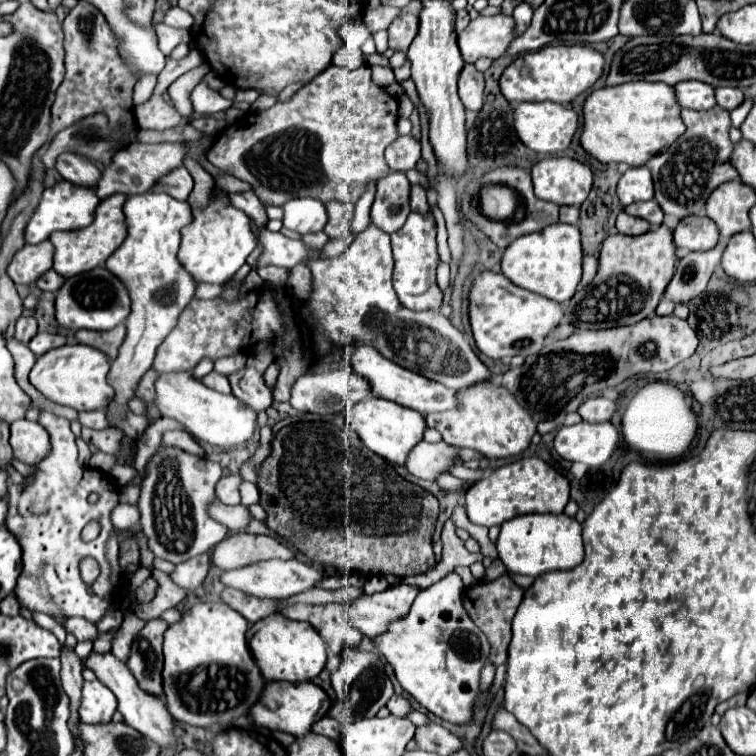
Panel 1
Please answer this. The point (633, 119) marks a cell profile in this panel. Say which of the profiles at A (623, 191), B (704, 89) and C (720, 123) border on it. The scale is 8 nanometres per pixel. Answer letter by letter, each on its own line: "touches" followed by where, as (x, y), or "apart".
A: touches (636, 166)
B: touches (676, 98)
C: touches (673, 141)

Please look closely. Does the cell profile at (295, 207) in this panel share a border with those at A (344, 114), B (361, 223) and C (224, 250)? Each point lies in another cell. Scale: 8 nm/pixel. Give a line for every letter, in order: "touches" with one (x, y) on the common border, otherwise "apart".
A: touches (303, 197)
B: apart
C: apart

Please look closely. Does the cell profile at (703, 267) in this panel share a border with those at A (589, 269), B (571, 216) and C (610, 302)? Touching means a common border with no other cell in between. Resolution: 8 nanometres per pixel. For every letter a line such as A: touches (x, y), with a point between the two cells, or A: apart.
A: apart
B: apart
C: touches (672, 276)

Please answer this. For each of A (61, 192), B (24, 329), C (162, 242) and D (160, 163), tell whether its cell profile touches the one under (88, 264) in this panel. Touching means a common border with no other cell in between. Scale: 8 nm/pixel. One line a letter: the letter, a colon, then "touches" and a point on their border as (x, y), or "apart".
A: touches (81, 227)
B: apart
C: touches (126, 232)
D: touches (116, 193)

